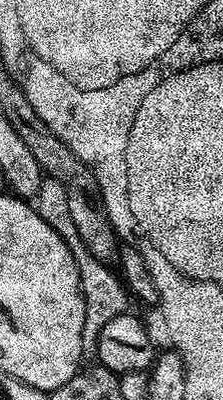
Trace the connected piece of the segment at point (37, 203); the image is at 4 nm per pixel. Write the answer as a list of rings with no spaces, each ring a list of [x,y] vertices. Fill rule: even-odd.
[[[44,178],[41,182],[40,193],[34,199],[34,207],[44,221],[62,237],[68,249],[74,254],[74,262],[78,266],[80,275],[80,289],[86,306],[86,322],[82,322],[82,346],[85,353],[95,353],[96,340],[102,334],[102,326],[106,326],[106,322],[125,315],[129,311],[130,293],[125,288],[123,279],[113,269],[112,273],[108,269],[111,267],[105,261],[94,258],[94,254],[86,250],[82,238],[78,238],[78,230],[74,228],[70,206],[66,204],[66,190],[62,190],[62,182]]]

